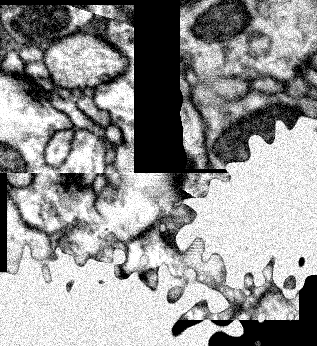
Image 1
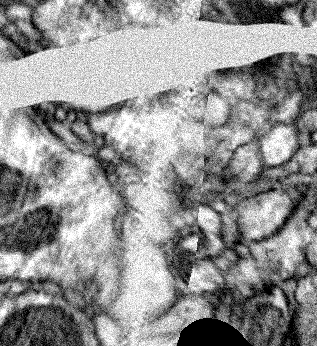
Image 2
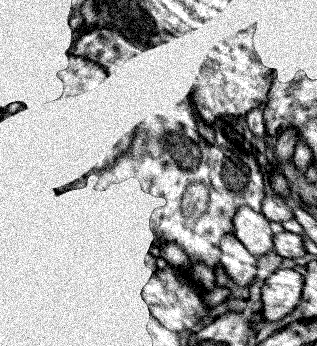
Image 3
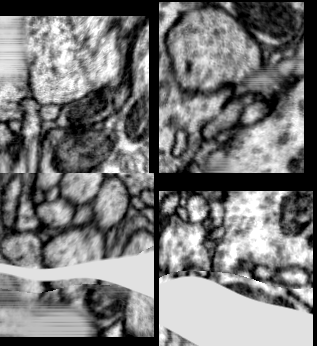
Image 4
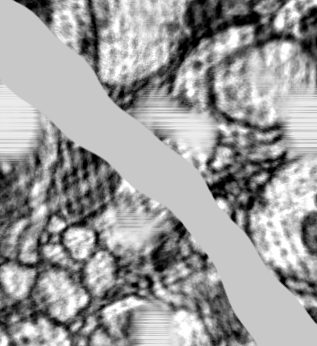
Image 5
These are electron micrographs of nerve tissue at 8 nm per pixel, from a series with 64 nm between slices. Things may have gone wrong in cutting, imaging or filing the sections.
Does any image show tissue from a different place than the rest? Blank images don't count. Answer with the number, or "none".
none

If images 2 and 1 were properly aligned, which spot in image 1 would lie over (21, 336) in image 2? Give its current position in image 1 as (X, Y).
(234, 146)

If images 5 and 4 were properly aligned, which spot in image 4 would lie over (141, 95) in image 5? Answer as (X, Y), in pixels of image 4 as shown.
(99, 102)

